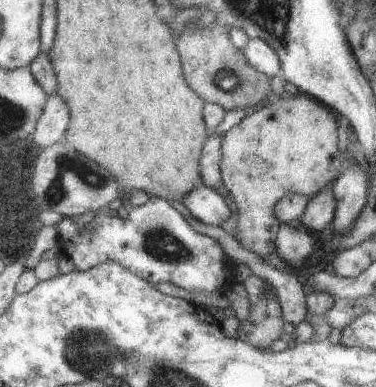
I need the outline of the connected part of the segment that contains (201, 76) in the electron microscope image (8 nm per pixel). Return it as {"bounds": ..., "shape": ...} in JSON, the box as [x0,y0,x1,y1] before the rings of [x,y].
{"bounds":[175,23,271,112],"shape":[[[217,23],[195,31],[187,29],[185,24],[183,33],[175,41],[187,87],[206,103],[219,105],[225,112],[245,109],[260,102],[269,93],[271,79],[249,67],[242,51],[229,43],[227,35],[227,29]]]}

